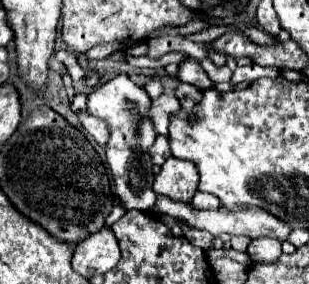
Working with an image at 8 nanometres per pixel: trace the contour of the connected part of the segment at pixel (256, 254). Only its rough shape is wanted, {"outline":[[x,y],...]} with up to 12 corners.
{"outline":[[253,239],[247,247],[251,263],[275,263],[281,241]]}

